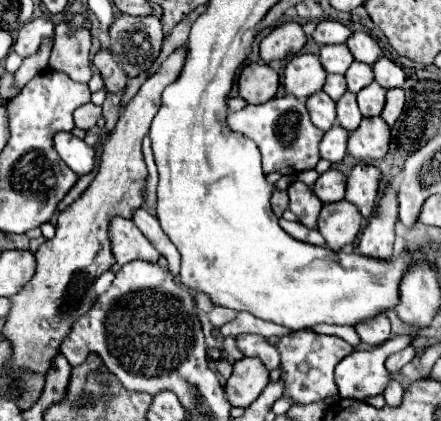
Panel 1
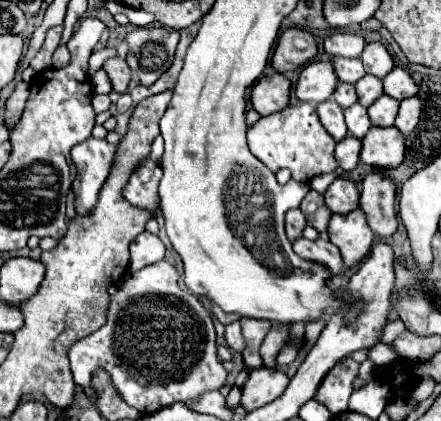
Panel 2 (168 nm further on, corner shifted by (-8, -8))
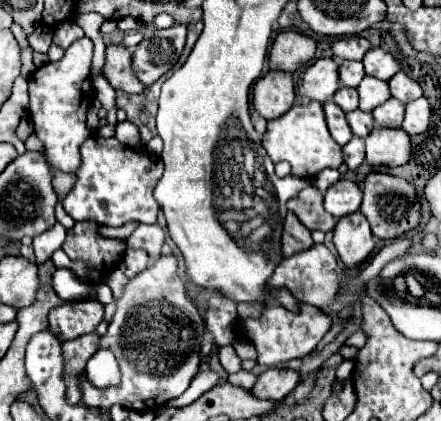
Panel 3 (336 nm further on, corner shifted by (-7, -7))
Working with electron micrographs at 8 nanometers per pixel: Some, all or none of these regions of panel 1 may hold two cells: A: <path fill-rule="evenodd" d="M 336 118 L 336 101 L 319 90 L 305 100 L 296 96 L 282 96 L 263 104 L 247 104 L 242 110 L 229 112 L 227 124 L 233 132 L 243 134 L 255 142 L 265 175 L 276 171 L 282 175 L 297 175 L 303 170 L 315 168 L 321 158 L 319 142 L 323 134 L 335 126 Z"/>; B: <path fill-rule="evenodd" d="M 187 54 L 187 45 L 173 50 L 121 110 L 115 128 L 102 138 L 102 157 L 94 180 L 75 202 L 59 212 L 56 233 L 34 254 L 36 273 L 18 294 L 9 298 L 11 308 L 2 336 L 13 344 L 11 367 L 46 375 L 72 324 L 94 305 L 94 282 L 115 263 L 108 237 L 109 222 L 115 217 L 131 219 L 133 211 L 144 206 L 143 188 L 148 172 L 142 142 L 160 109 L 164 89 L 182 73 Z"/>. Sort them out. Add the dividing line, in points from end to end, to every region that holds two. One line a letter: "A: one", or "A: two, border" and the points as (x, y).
A: two, border (304, 100), (309, 119), (324, 133)
B: one

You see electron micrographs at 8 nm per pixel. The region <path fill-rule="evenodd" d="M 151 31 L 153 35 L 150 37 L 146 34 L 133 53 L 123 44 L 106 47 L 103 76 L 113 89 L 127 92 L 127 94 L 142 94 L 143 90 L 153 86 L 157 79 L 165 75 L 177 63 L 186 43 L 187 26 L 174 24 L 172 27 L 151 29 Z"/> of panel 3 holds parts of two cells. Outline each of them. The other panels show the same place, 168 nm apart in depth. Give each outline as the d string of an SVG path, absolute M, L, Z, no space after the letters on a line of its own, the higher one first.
M174 24L172 27L151 29L151 31L153 35L150 37L149 34L146 34L143 41L137 45L137 49L132 53L133 72L146 88L153 86L157 79L165 75L177 63L186 43L185 38L188 30L185 25Z
M123 44L106 47L103 76L113 89L127 92L127 94L142 94L146 89L133 72L132 53Z

